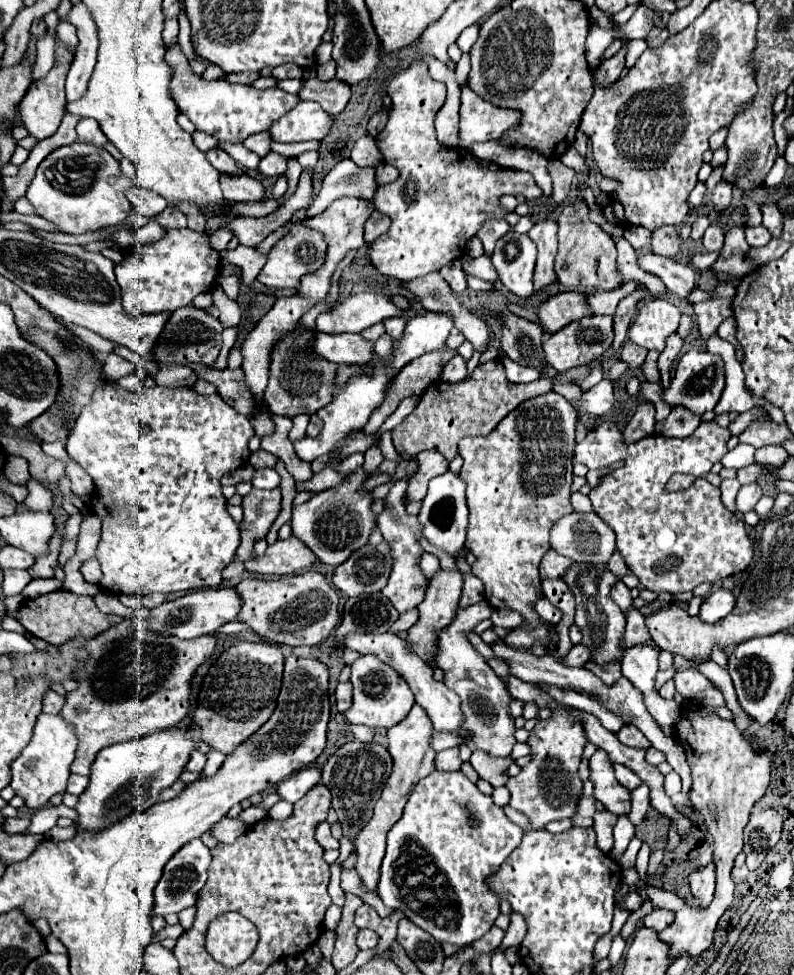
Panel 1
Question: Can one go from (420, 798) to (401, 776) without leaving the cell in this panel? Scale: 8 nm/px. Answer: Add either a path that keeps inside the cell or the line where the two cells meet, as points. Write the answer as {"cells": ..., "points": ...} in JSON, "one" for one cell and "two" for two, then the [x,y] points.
{"cells":"two","points":[[380,867],[386,852],[388,833],[401,819],[413,788],[425,776],[428,776],[436,769]]}

